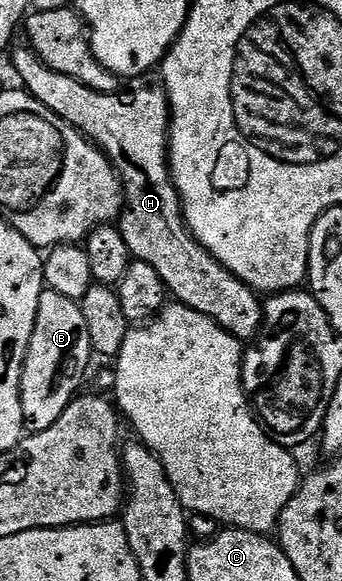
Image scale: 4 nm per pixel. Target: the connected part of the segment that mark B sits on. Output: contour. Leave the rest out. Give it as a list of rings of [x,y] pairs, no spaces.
[[[43,289],[40,304],[36,308],[36,324],[32,328],[28,352],[22,365],[22,425],[26,434],[44,432],[52,428],[56,420],[60,420],[64,408],[68,408],[70,401],[83,389],[82,381],[86,378],[90,358],[92,359],[92,351],[88,340],[88,323],[84,321],[81,305],[68,296],[60,296],[60,292]]]

